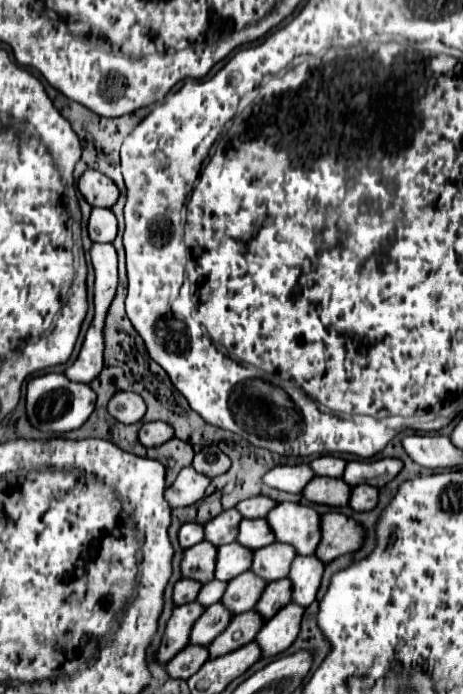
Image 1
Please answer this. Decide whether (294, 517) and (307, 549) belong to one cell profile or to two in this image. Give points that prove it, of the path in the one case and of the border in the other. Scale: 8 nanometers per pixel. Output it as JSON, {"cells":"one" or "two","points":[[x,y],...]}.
{"cells":"one","points":[[303,532]]}

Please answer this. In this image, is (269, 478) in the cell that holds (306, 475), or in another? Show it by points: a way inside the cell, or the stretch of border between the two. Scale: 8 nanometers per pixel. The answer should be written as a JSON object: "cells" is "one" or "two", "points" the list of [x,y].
{"cells":"one","points":[[288,478]]}

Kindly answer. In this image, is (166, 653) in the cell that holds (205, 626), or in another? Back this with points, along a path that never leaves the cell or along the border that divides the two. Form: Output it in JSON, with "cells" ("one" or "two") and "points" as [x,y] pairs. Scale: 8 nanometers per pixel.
{"cells":"two","points":[[189,644],[192,627],[194,626],[194,623],[196,623],[196,621],[204,614],[204,611],[206,611],[206,607]]}

